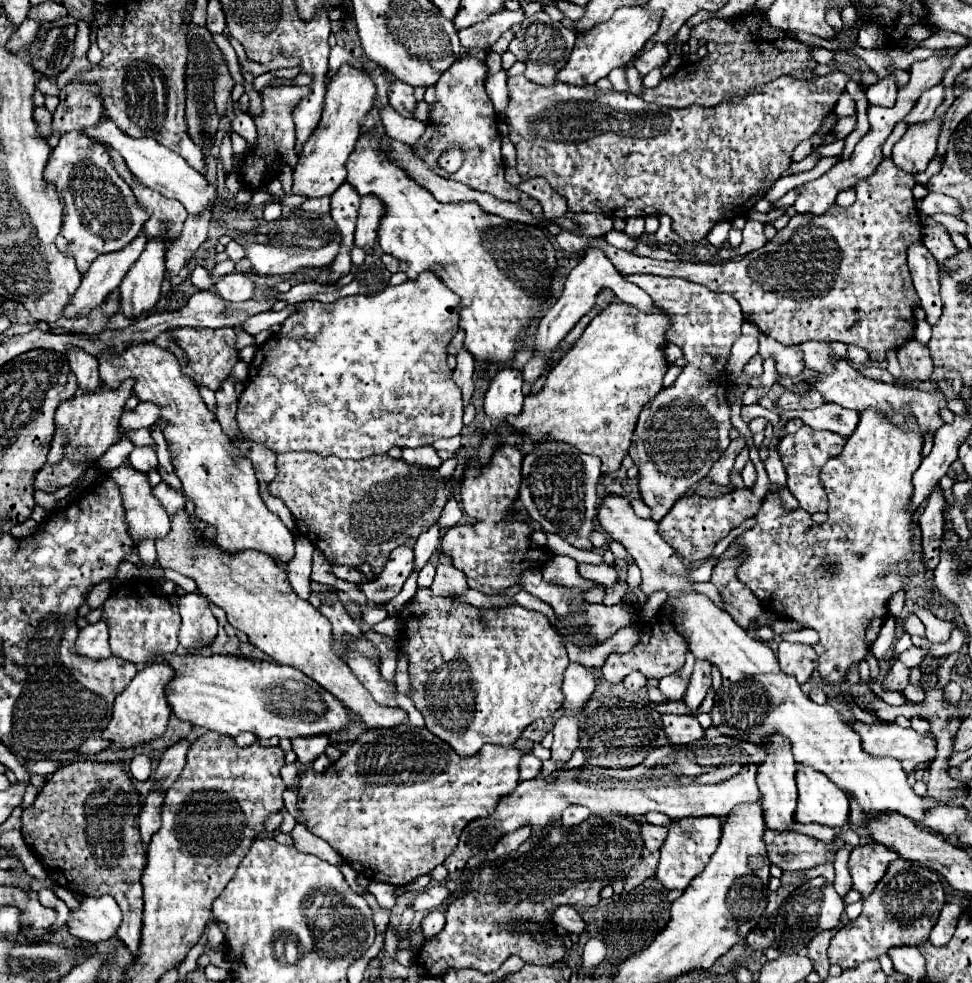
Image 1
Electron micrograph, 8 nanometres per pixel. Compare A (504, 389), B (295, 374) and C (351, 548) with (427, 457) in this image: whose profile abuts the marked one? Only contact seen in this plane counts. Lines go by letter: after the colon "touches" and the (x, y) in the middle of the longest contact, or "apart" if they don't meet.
A: apart
B: touches (417, 447)
C: touches (418, 464)

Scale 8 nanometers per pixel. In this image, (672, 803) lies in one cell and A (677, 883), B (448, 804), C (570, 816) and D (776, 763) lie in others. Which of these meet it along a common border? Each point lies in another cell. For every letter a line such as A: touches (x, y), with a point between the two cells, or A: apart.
A: touches (699, 816)
B: touches (478, 818)
C: touches (573, 806)
D: touches (757, 771)

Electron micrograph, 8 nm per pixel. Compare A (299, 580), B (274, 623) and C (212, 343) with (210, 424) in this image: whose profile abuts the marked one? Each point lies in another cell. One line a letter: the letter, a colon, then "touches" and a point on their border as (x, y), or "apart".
A: touches (294, 552)
B: touches (246, 550)
C: touches (187, 376)

